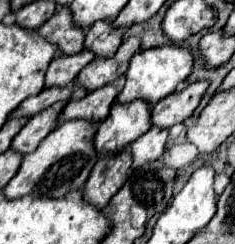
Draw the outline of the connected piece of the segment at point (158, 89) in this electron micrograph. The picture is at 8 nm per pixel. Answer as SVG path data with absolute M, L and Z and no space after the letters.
M173 44L137 52L129 62L129 70L125 74L125 86L123 86L121 94L117 96L115 104L127 104L127 102L133 102L133 100L143 100L143 102L153 106L161 98L175 92L177 84L181 84L191 74L191 68L193 68L191 52L185 50L185 48L173 46Z

